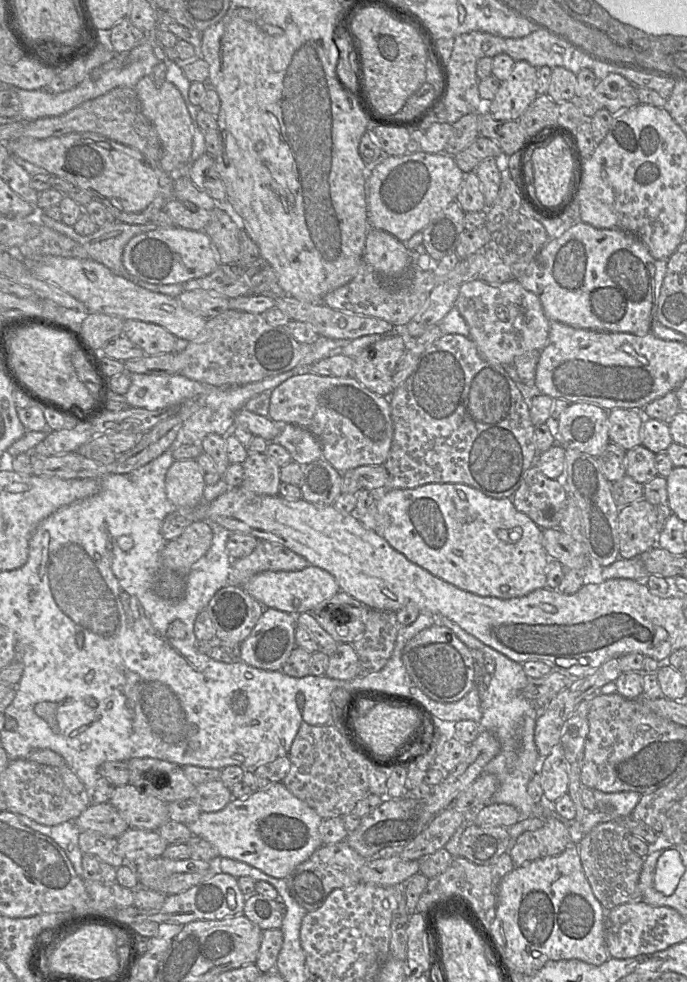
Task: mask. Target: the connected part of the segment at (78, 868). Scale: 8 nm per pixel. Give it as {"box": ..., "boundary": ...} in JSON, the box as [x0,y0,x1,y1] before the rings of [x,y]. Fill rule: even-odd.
{"box":[17,815,84,876],"boundary":[[[17,815],[19,820],[33,830],[52,838],[65,852],[76,873],[83,876],[82,858],[84,853],[79,846],[81,830],[75,821],[67,821],[55,826],[39,824],[24,815]]]}

